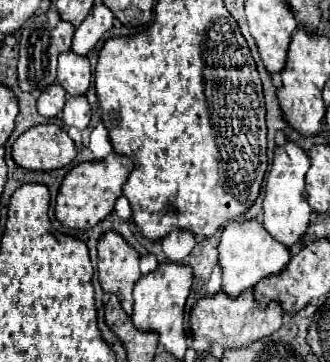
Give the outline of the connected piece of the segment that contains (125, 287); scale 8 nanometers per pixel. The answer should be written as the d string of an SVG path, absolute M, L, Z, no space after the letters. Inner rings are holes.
M106 231L98 241L98 279L104 291L118 295L124 311L132 313L132 287L140 279L140 255L118 233Z

